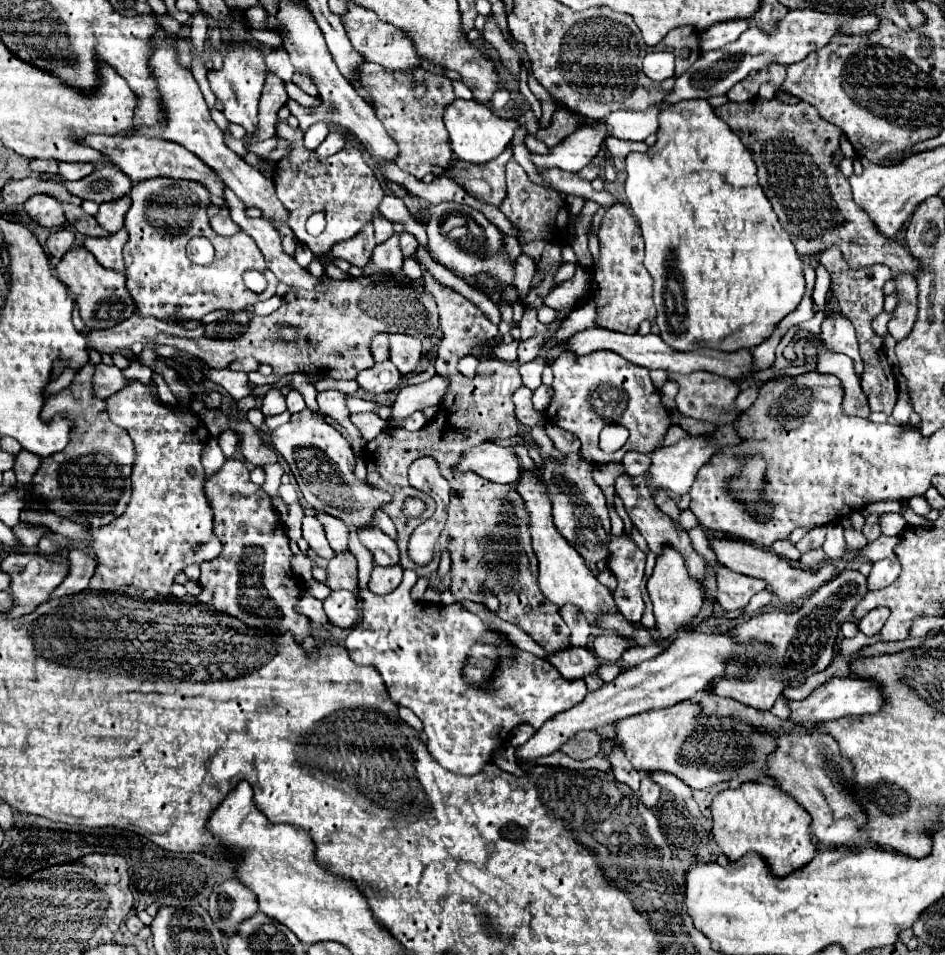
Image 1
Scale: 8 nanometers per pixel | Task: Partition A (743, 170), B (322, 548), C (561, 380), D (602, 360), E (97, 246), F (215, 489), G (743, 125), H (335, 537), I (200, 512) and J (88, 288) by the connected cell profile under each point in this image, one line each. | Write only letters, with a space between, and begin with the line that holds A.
A
B
C D
E
F
G
H
I
J

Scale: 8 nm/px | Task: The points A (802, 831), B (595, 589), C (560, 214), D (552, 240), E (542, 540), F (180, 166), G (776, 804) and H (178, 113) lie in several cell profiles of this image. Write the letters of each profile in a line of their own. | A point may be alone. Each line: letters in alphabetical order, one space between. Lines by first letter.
A G
B E
C D
F
H

